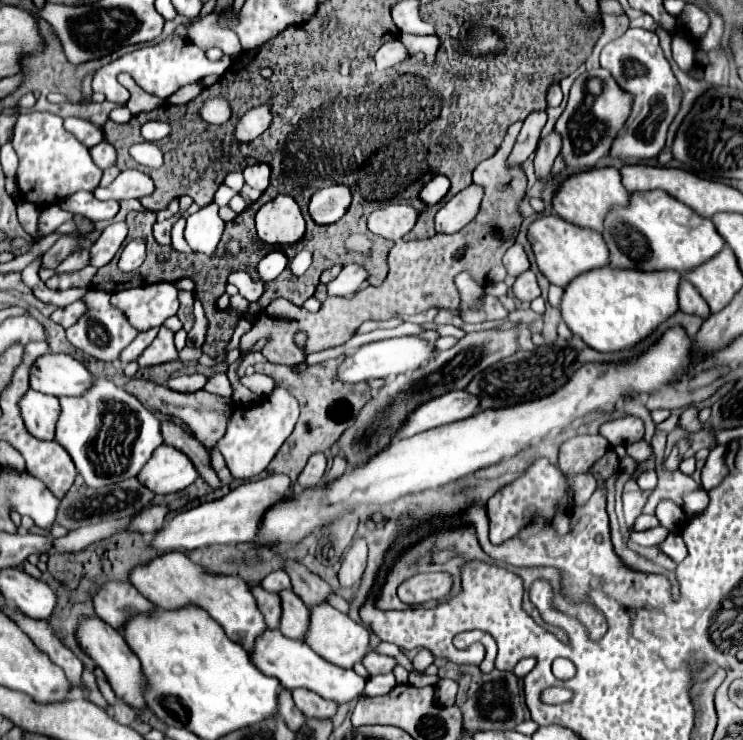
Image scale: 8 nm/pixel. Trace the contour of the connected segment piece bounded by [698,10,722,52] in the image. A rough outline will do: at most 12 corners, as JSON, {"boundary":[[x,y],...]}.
{"boundary":[[706,10],[712,20],[710,30],[698,42],[702,50],[718,48],[722,38],[722,18]]}

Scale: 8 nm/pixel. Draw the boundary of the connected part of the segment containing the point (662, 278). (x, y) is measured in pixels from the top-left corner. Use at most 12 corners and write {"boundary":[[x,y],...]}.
{"boundary":[[602,266],[560,312],[598,352],[632,348],[678,310],[680,272]]}

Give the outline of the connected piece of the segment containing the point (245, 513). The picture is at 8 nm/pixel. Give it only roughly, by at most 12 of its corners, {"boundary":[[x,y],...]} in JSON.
{"boundary":[[284,474],[244,482],[176,514],[160,552],[250,542],[266,508],[290,500]]}

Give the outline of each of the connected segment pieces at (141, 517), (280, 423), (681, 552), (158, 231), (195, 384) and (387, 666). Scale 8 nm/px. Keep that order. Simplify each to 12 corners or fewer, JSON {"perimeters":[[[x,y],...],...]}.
{"perimeters":[[[166,506],[138,512],[128,530],[154,536],[162,528]],[[274,388],[234,408],[218,442],[238,480],[268,468],[298,420],[298,402]],[[670,532],[660,544],[674,562],[688,554],[680,532]],[[172,218],[154,224],[158,244],[170,244]],[[202,374],[174,376],[168,380],[172,390],[192,394],[202,390]],[[368,652],[362,658],[368,674],[374,676],[392,672],[396,660]]]}

